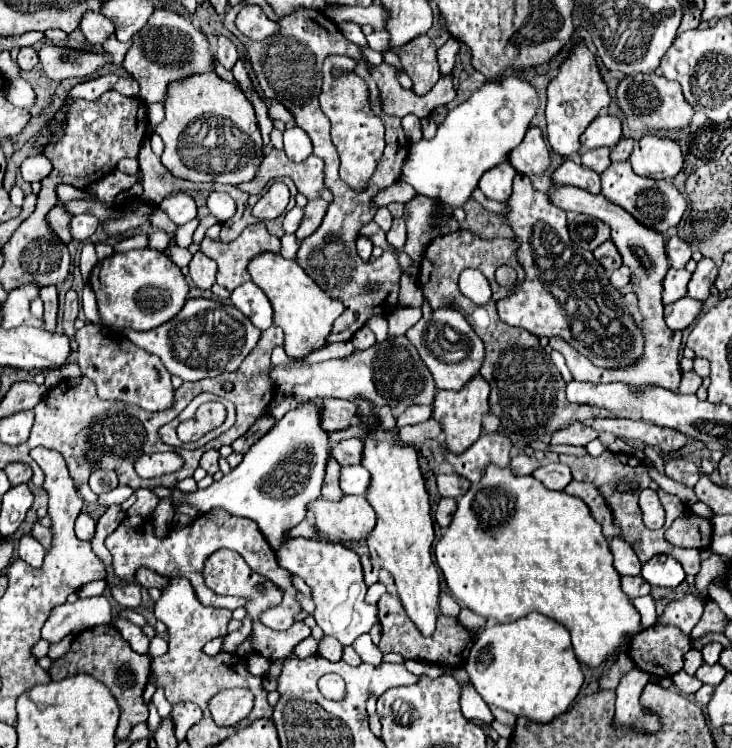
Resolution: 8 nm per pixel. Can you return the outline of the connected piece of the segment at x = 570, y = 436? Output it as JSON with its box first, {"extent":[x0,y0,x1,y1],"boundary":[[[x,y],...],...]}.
{"extent":[550,423,598,445],"boundary":[[[572,423],[566,429],[556,431],[552,435],[550,443],[552,445],[564,445],[564,443],[566,445],[586,445],[588,441],[592,441],[596,437],[598,437],[598,433],[590,425],[586,425],[586,423]]]}

